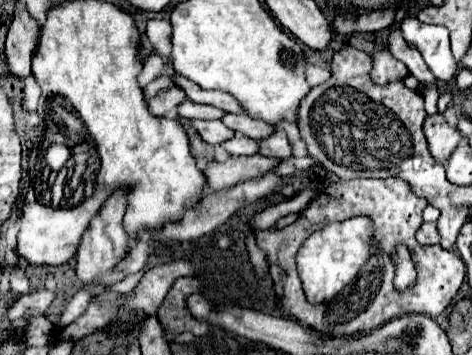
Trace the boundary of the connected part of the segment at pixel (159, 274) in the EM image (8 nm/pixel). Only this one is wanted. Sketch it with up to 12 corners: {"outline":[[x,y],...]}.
{"outline":[[184,260],[154,266],[122,308],[156,316],[178,276],[192,276]]}

